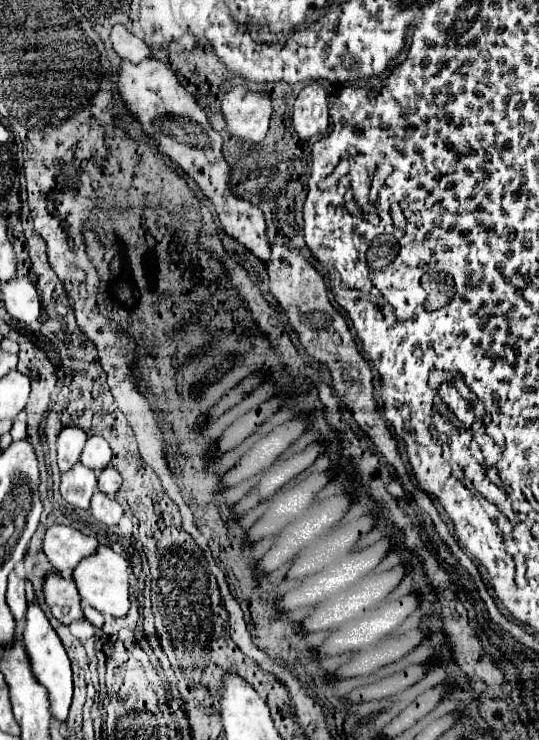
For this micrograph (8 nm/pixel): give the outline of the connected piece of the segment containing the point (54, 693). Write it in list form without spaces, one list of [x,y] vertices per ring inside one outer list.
[[[31,604],[31,606],[27,608],[25,628],[23,628],[23,646],[25,646],[25,652],[27,652],[27,656],[29,656],[31,670],[33,670],[35,678],[37,678],[37,682],[47,688],[51,718],[65,724],[65,722],[67,722],[69,708],[71,708],[71,696],[73,696],[71,662],[69,662],[69,658],[67,658],[67,652],[65,652],[59,636],[55,634],[55,630],[51,628],[47,616],[43,614],[43,610],[41,610],[37,604]]]

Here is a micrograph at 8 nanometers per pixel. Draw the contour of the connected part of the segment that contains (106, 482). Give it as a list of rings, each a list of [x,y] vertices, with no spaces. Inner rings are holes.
[[[107,466],[107,468],[103,468],[103,470],[99,472],[97,482],[99,482],[97,486],[99,486],[99,490],[101,490],[103,494],[115,496],[115,492],[117,492],[119,486],[121,486],[121,474],[119,474],[113,466]]]

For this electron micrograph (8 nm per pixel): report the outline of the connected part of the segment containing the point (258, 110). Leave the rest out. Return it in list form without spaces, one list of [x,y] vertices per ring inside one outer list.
[[[235,86],[223,96],[221,112],[231,136],[243,142],[261,142],[269,130],[271,100],[263,92],[247,92],[245,86]]]

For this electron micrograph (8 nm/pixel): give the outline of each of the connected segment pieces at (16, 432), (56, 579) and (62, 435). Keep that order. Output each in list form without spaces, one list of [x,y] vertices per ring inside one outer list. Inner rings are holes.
[[[17,418],[17,420],[13,422],[9,434],[13,436],[15,442],[17,442],[17,440],[25,440],[25,438],[27,438],[27,422],[25,422],[23,418]]]
[[[51,570],[43,578],[43,598],[45,598],[45,604],[51,608],[53,616],[59,622],[69,624],[71,620],[83,618],[83,612],[81,612],[81,606],[79,606],[81,600],[79,600],[75,582],[65,580],[55,570]]]
[[[67,426],[57,436],[57,464],[61,472],[67,472],[77,460],[85,446],[87,434],[81,428]]]

